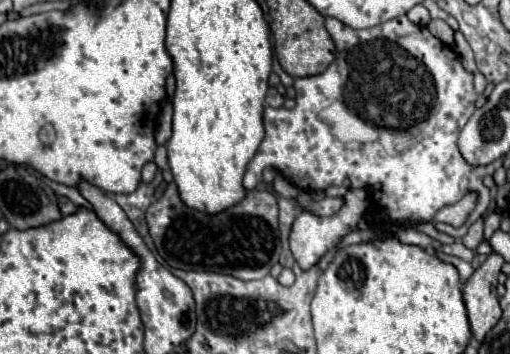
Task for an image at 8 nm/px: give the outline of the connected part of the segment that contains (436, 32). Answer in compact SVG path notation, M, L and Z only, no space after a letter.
M432 19L426 27L428 27L430 33L432 33L434 37L438 37L442 43L446 43L446 45L452 45L452 43L454 43L454 31L452 31L442 19Z

